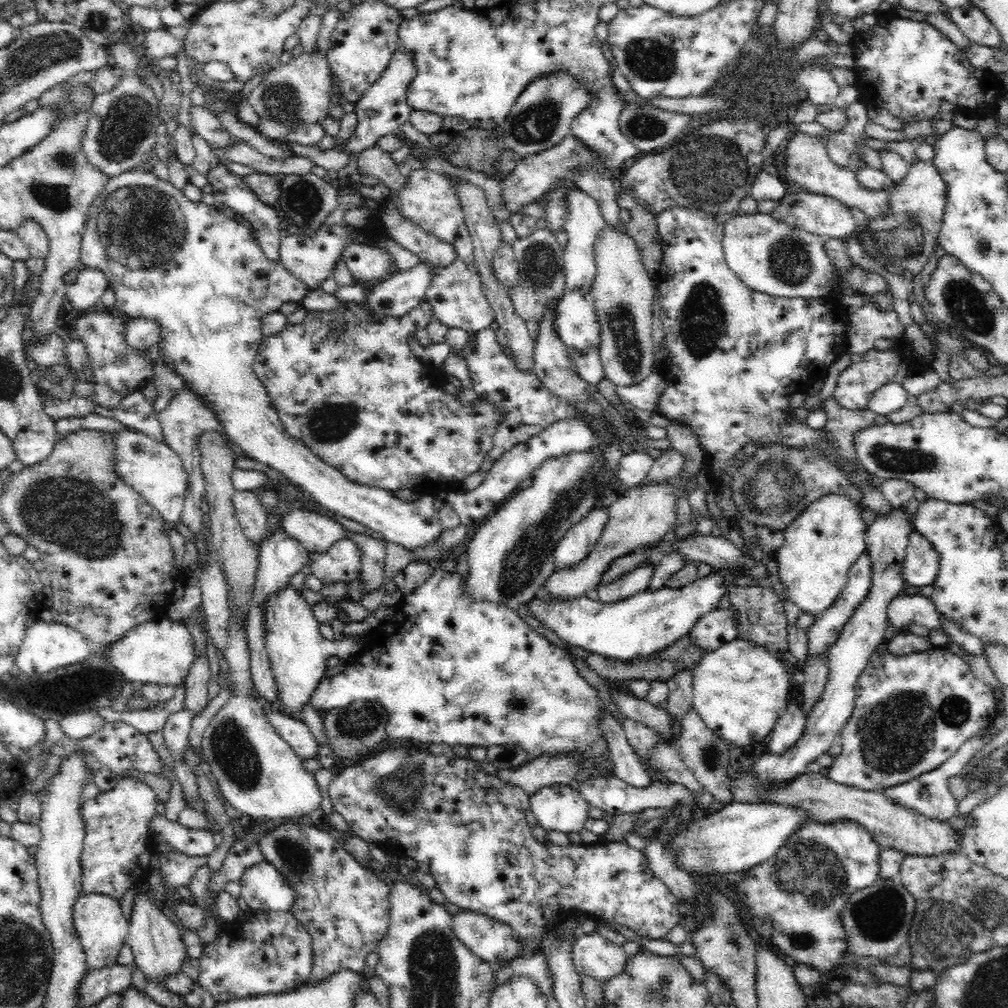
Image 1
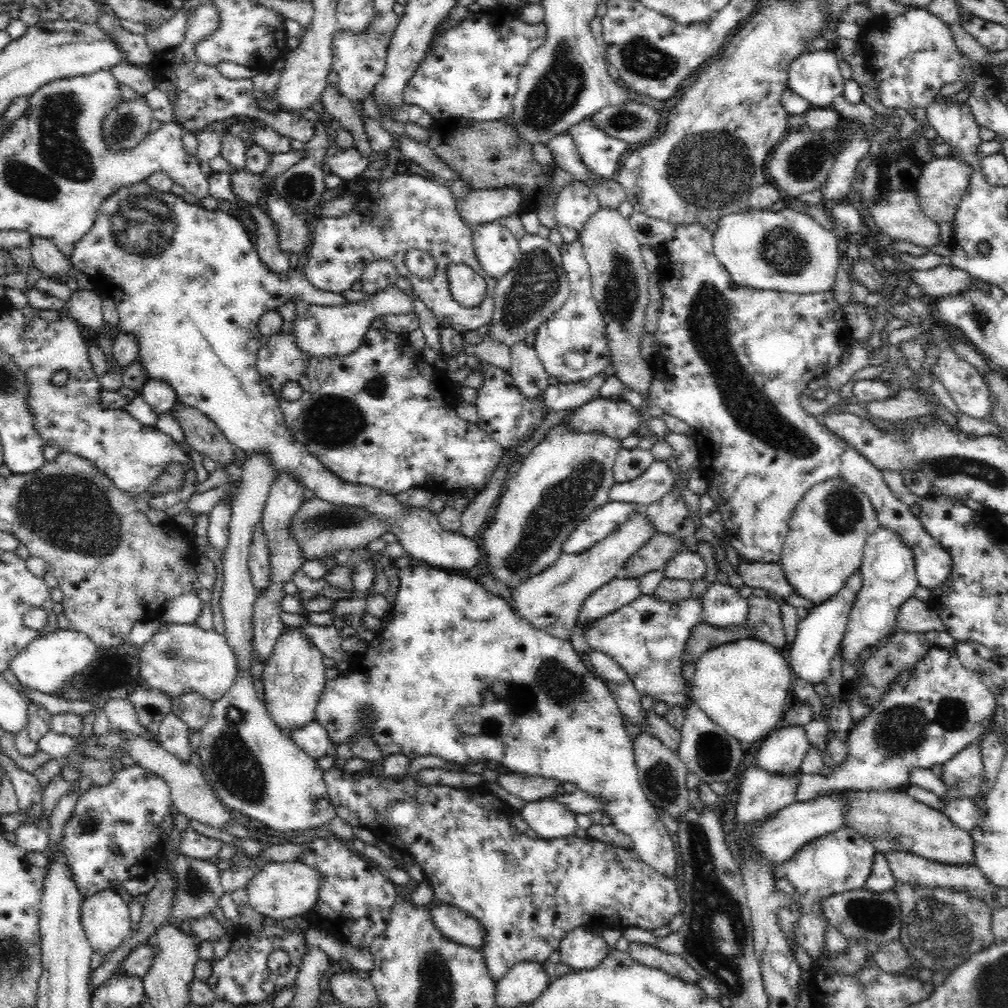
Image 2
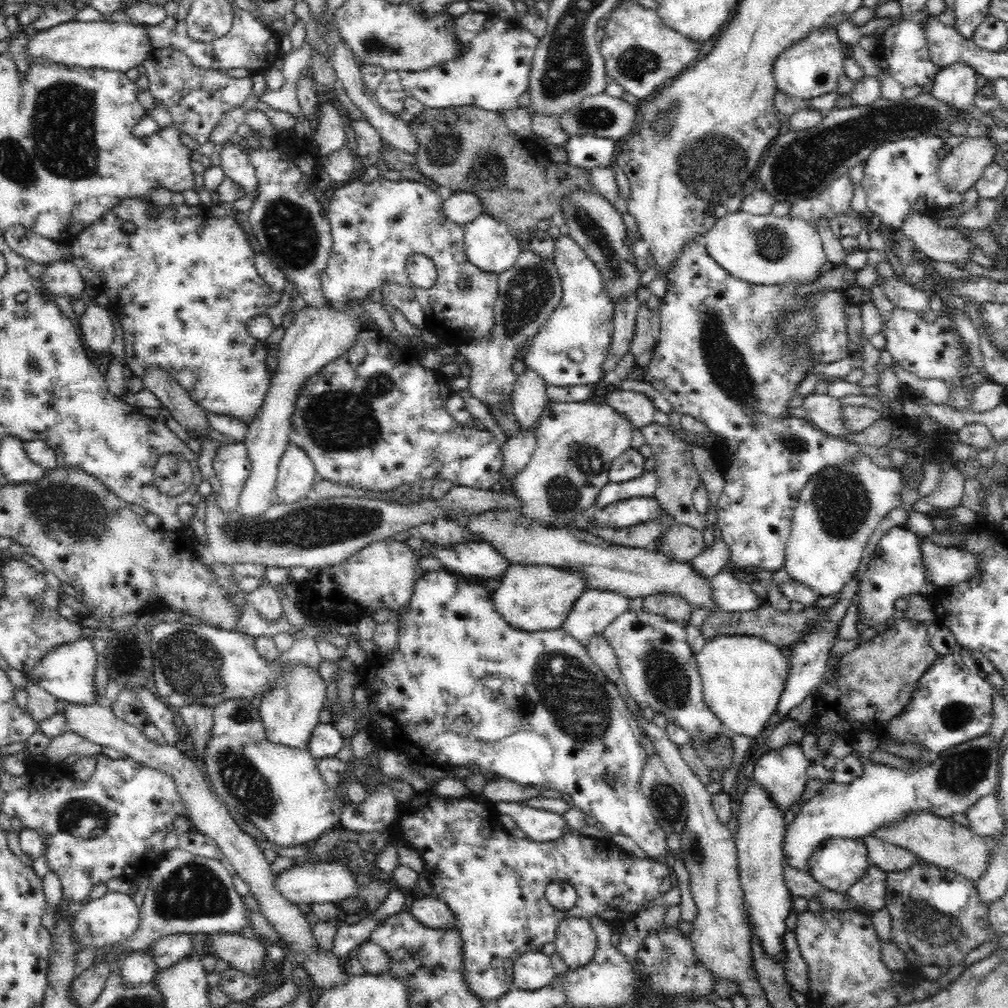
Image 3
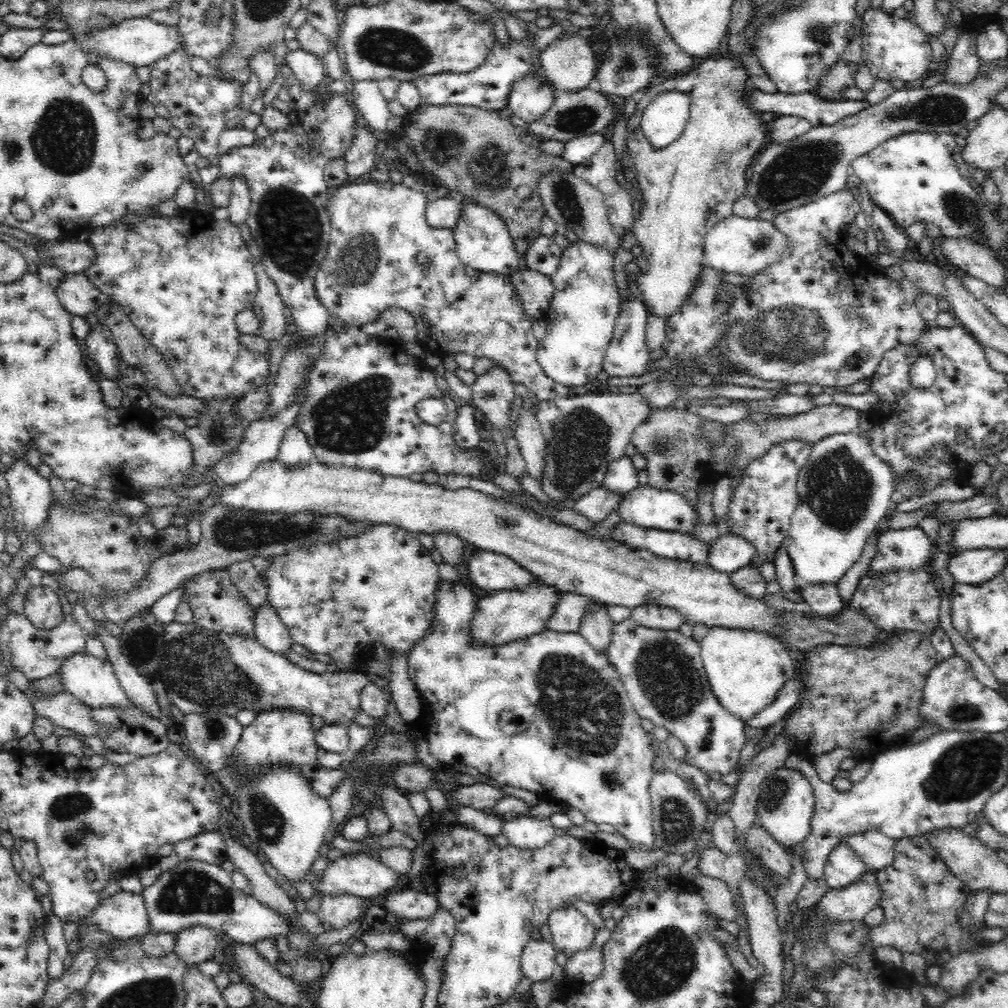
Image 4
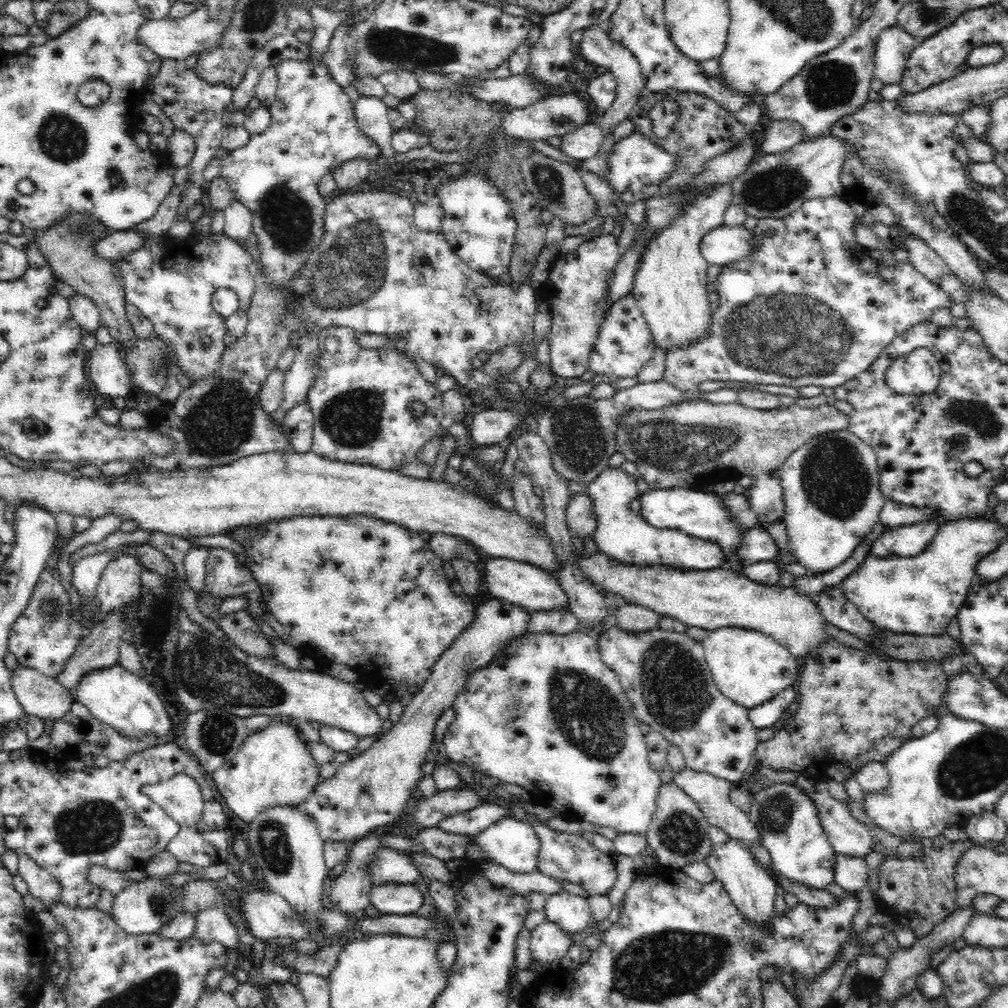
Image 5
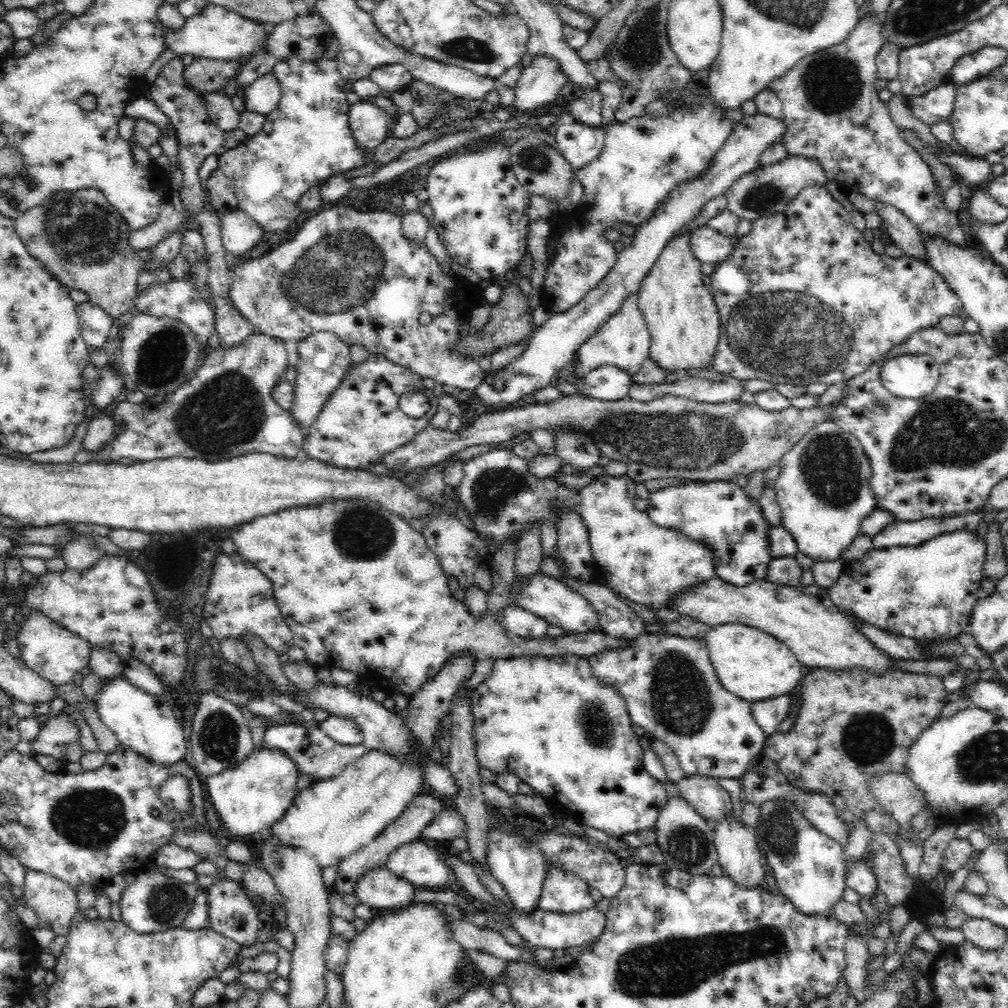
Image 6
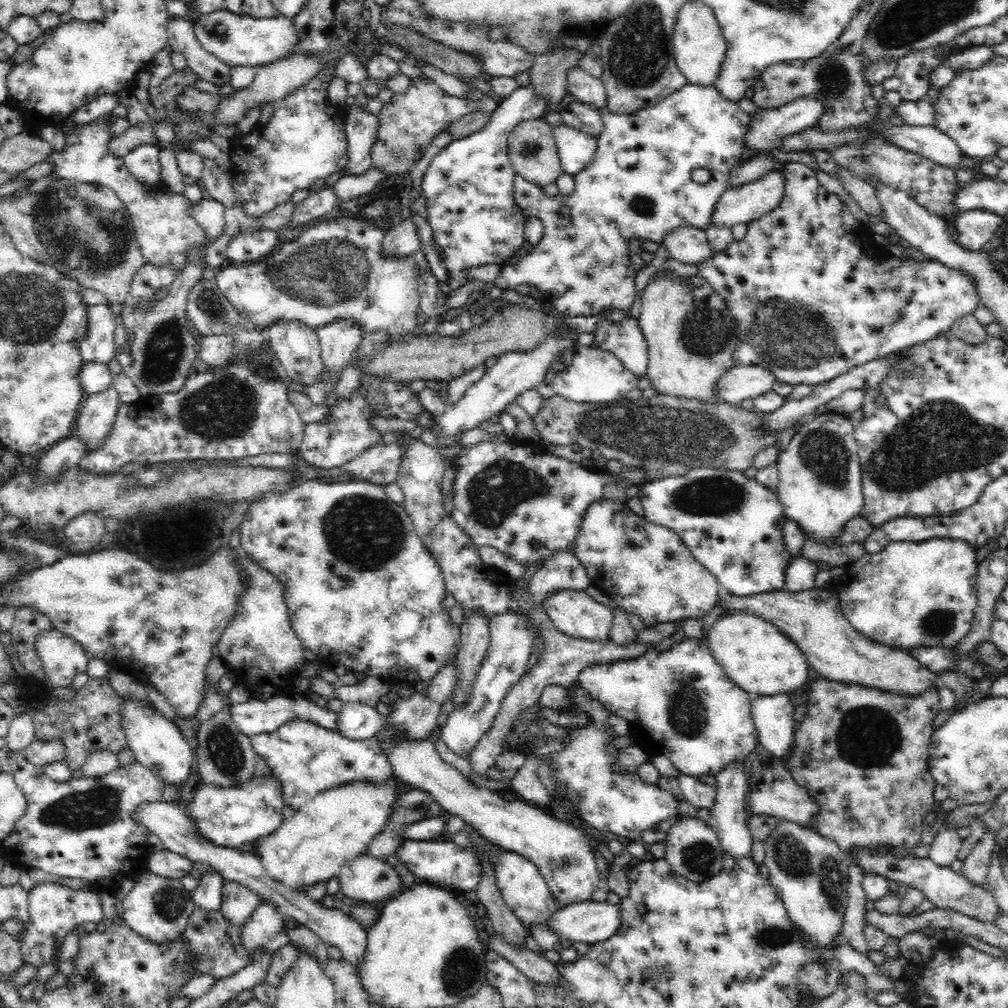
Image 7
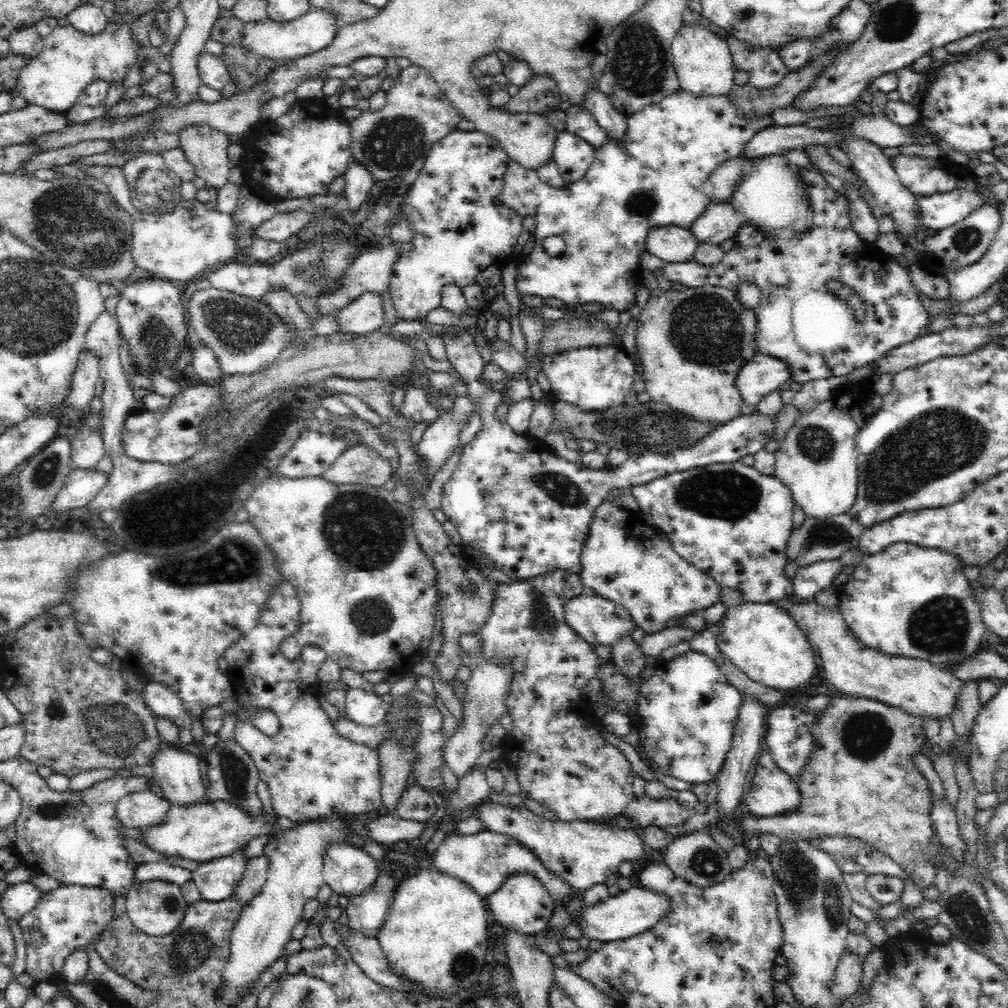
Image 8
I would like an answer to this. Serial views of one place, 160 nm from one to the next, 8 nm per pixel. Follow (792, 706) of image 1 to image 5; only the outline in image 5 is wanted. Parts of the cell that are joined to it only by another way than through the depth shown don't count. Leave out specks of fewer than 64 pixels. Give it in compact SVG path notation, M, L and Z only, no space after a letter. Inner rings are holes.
M791 784L762 788L753 796L748 815L754 826L760 831L763 846L766 846L772 858L772 866L776 867L781 875L818 890L822 890L834 882L836 855L822 828L816 805L804 791Z

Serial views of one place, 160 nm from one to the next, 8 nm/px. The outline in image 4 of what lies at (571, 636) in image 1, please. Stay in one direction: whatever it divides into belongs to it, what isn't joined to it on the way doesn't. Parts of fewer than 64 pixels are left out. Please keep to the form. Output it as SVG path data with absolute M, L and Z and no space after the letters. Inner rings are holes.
M626 618L612 627L612 644L609 645L607 658L616 669L624 690L631 700L631 706L640 719L652 721L656 727L664 727L670 735L684 742L687 755L684 762L713 774L727 775L736 768L740 750L744 746L745 724L739 717L728 713L720 705L711 691L702 664L699 644L692 637L686 638L680 631L662 631L638 625L632 618Z

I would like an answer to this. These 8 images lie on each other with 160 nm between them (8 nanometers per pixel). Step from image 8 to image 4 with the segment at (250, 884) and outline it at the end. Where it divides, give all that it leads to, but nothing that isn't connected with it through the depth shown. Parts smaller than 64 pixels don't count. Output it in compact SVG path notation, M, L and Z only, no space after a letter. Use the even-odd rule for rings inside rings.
M193 926L179 930L174 934L172 952L176 953L181 961L185 961L191 966L212 959L218 942L220 942L218 932L214 929Z

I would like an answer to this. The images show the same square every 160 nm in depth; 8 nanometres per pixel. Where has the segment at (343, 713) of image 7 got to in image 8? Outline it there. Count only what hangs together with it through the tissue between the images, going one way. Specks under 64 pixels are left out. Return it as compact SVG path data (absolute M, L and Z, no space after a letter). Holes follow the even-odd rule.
M349 689L345 692L344 709L344 717L347 720L368 728L385 721L387 712L380 696L358 689Z

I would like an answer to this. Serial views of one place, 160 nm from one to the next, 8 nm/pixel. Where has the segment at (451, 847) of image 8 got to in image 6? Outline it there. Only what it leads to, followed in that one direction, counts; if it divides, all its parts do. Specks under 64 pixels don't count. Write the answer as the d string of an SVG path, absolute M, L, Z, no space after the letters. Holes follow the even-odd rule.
M409 842L390 854L385 867L416 887L446 889L458 882L438 852L422 842Z

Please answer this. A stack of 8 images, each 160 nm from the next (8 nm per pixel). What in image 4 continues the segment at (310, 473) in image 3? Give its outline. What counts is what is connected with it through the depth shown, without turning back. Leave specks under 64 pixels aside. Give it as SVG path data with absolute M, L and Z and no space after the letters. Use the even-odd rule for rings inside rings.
M292 425L284 433L276 459L288 468L308 465L314 460L312 446L296 425Z

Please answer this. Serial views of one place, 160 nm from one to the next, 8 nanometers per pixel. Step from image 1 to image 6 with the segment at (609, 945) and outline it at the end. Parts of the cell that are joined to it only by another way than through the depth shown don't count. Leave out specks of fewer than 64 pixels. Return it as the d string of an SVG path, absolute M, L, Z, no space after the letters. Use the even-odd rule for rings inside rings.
M547 863L547 875L538 899L538 908L544 912L572 914L590 910L595 900L590 897L587 881L564 869Z

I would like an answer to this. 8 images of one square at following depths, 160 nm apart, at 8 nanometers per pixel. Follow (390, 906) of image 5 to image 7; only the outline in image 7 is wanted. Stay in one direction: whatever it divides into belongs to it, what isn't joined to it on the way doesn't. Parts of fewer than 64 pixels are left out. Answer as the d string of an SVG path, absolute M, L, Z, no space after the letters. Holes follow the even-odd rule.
M370 856L346 861L338 869L337 877L344 896L376 906L399 895L404 888L402 877L392 865Z

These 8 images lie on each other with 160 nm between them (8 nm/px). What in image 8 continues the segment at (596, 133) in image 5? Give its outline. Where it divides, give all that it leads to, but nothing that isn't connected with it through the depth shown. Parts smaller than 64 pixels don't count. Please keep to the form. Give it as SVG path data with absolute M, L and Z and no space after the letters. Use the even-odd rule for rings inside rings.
M566 130L559 132L553 148L553 162L566 184L576 182L586 174L595 162L596 151L577 135Z

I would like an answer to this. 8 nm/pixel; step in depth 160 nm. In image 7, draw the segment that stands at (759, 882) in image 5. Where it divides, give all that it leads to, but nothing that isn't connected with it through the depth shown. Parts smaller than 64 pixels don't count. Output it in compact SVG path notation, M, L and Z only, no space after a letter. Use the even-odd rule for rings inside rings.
M738 761L731 762L724 770L718 771L716 777L716 798L711 806L710 819L706 822L716 833L721 850L735 862L744 857L751 857L753 838L746 820L746 794L749 792L748 777L744 765Z

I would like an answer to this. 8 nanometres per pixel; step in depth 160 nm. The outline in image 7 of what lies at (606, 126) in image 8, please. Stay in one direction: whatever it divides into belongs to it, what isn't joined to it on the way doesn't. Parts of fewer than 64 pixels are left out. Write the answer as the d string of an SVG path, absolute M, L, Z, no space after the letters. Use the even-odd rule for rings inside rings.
M576 65L566 72L566 80L567 91L574 94L580 102L600 110L606 107L607 94L601 79Z

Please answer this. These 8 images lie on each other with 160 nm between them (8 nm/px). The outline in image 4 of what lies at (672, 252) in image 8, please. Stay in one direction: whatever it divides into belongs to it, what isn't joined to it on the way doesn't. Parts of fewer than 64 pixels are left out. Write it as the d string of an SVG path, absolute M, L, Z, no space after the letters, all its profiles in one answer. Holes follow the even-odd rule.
M733 214L708 232L704 240L704 260L710 267L725 274L756 276L781 260L790 241L774 227L773 221L758 218L742 218Z

